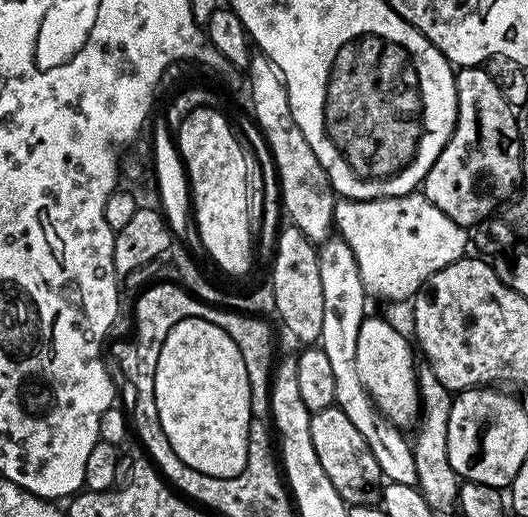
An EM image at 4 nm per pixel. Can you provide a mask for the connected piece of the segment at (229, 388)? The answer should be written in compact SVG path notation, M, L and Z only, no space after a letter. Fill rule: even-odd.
M198 317L180 319L178 325L166 333L166 341L162 341L162 353L158 357L152 388L162 433L166 433L170 449L178 453L180 460L190 469L198 469L198 473L208 476L212 481L238 477L247 461L249 393L246 365L240 363L238 345L230 341L230 336L218 329L218 325Z

